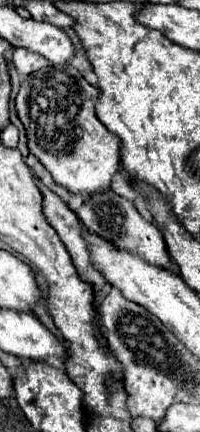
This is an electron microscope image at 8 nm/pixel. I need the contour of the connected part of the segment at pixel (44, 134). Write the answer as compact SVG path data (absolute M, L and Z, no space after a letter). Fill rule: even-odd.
M47 65L27 75L17 93L17 111L25 125L31 153L41 159L59 185L85 197L109 189L113 175L121 167L121 143L95 113L99 95L99 89L89 85L73 65Z

